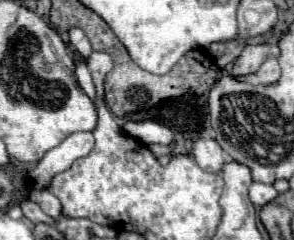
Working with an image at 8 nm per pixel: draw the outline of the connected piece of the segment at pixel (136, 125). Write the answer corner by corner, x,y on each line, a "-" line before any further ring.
125,121
123,123
123,129
143,141
145,145
151,145
151,143
161,143
161,145
169,145
175,137
175,133
163,125
163,123
157,123
157,121

